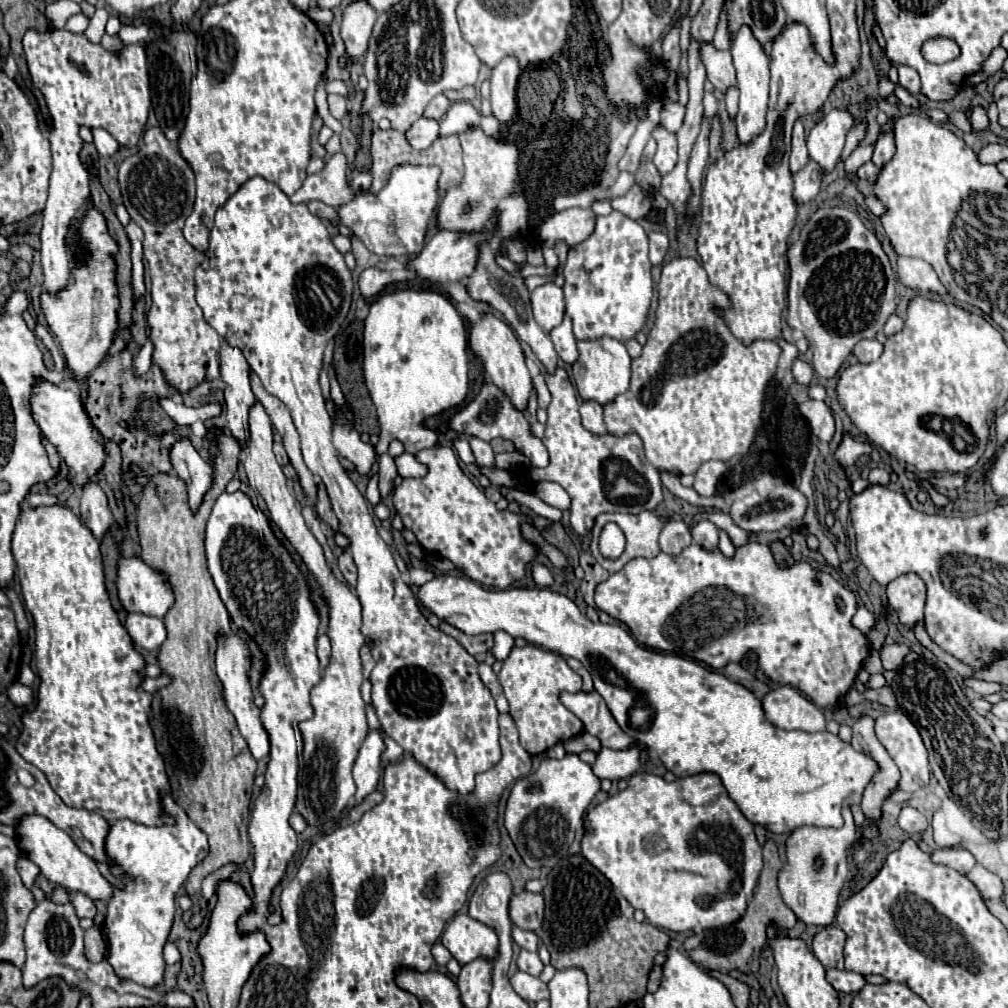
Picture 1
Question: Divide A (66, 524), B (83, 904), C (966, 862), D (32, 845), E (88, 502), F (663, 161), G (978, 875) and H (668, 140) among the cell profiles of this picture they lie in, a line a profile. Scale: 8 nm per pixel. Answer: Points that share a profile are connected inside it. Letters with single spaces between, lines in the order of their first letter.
A
B
C
D
E
F H
G

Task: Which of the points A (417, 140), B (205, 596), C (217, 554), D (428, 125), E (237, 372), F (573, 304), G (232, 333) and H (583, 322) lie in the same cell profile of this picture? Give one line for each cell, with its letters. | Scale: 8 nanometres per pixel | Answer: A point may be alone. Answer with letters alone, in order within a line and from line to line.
A D
B
C
E
F H
G

